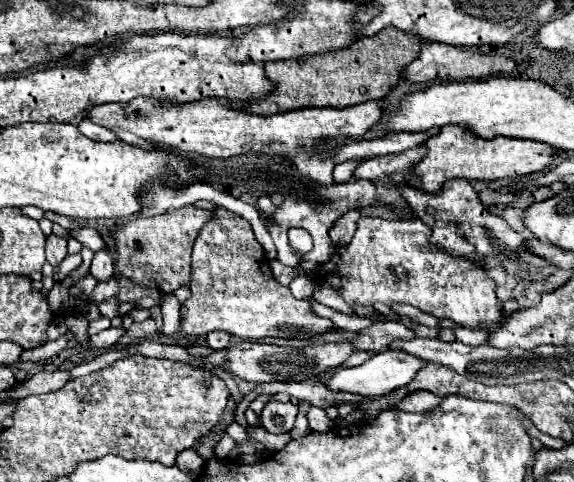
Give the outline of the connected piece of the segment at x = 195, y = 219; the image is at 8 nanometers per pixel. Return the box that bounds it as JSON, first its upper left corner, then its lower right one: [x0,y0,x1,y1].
[107,206,209,294]

